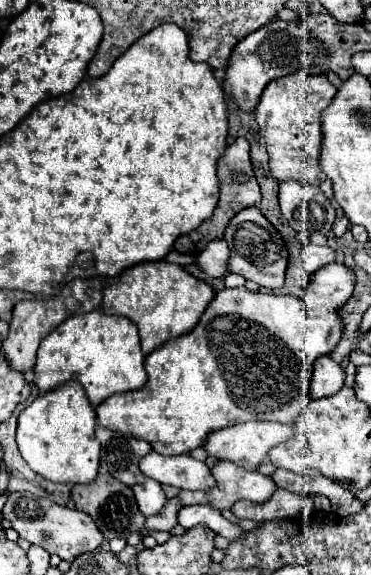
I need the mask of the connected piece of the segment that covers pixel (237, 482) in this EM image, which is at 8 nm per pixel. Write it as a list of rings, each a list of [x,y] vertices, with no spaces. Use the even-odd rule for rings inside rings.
[[[218,461],[218,465],[212,467],[212,475],[218,481],[218,485],[210,491],[180,491],[178,501],[182,507],[188,505],[210,505],[218,511],[230,509],[236,501],[248,499],[254,503],[268,501],[274,491],[276,483],[258,473],[258,471],[246,471],[230,461]]]

